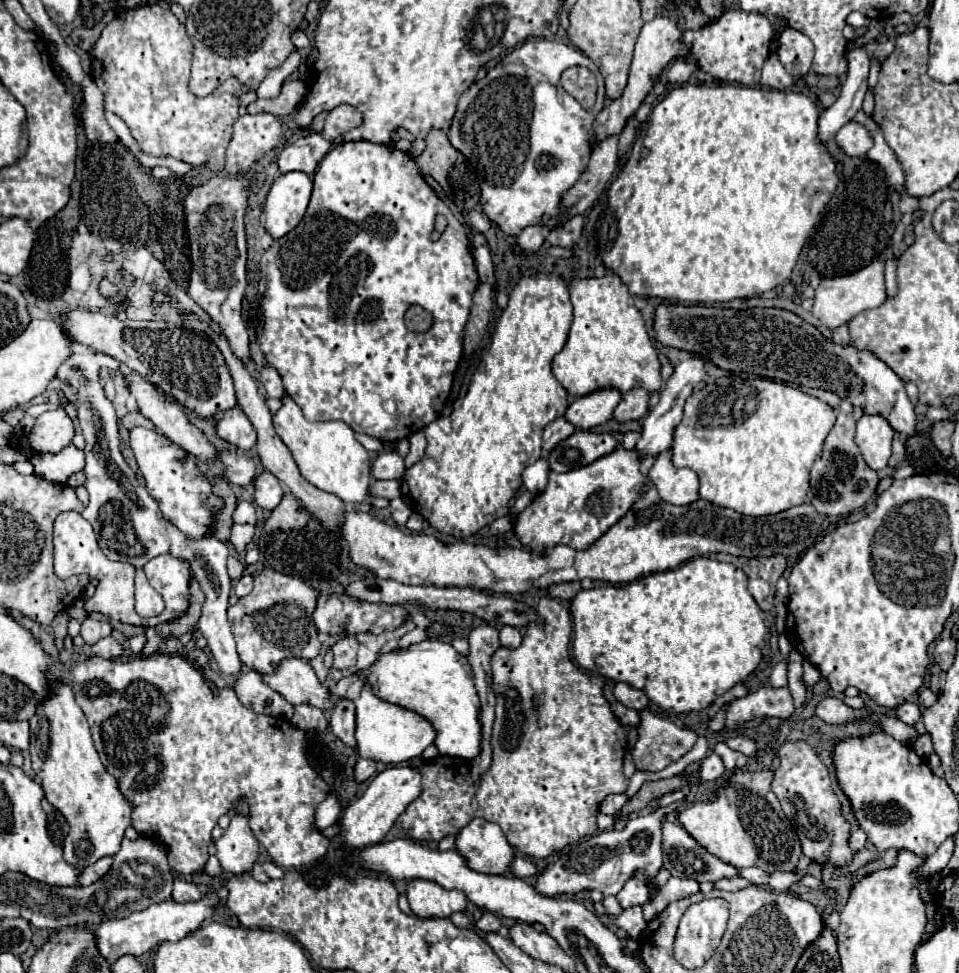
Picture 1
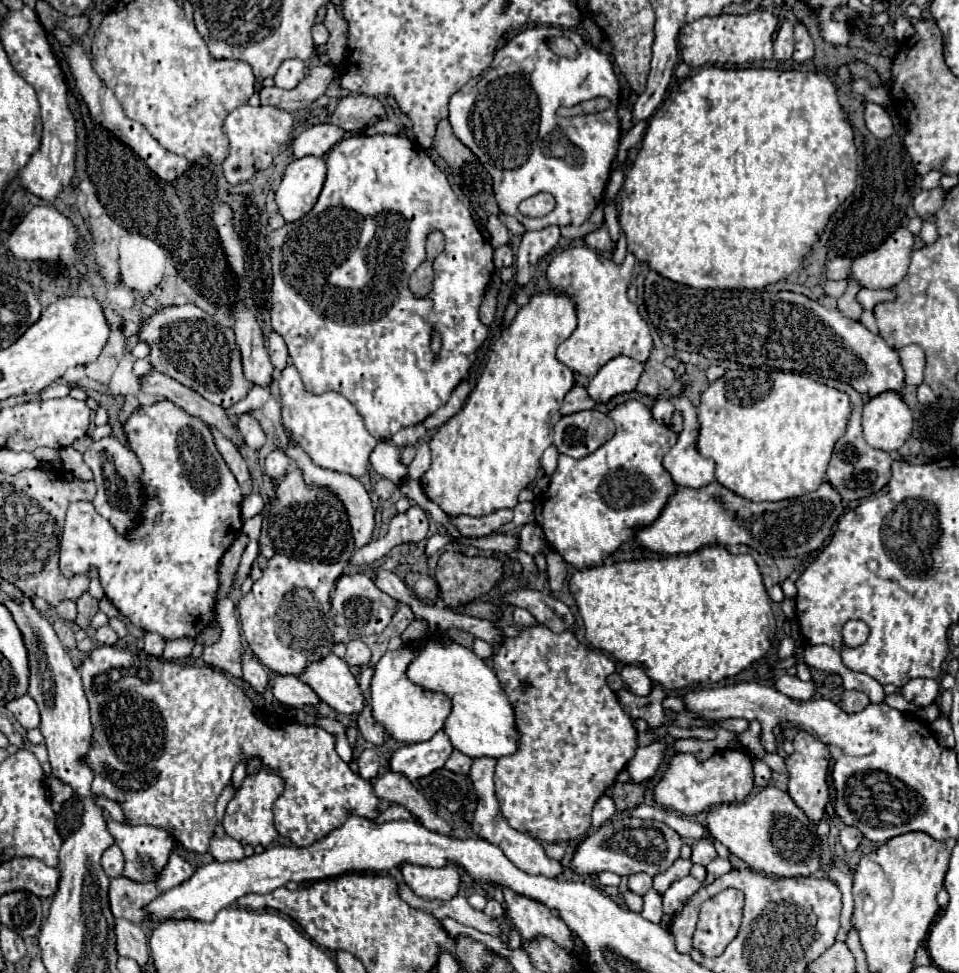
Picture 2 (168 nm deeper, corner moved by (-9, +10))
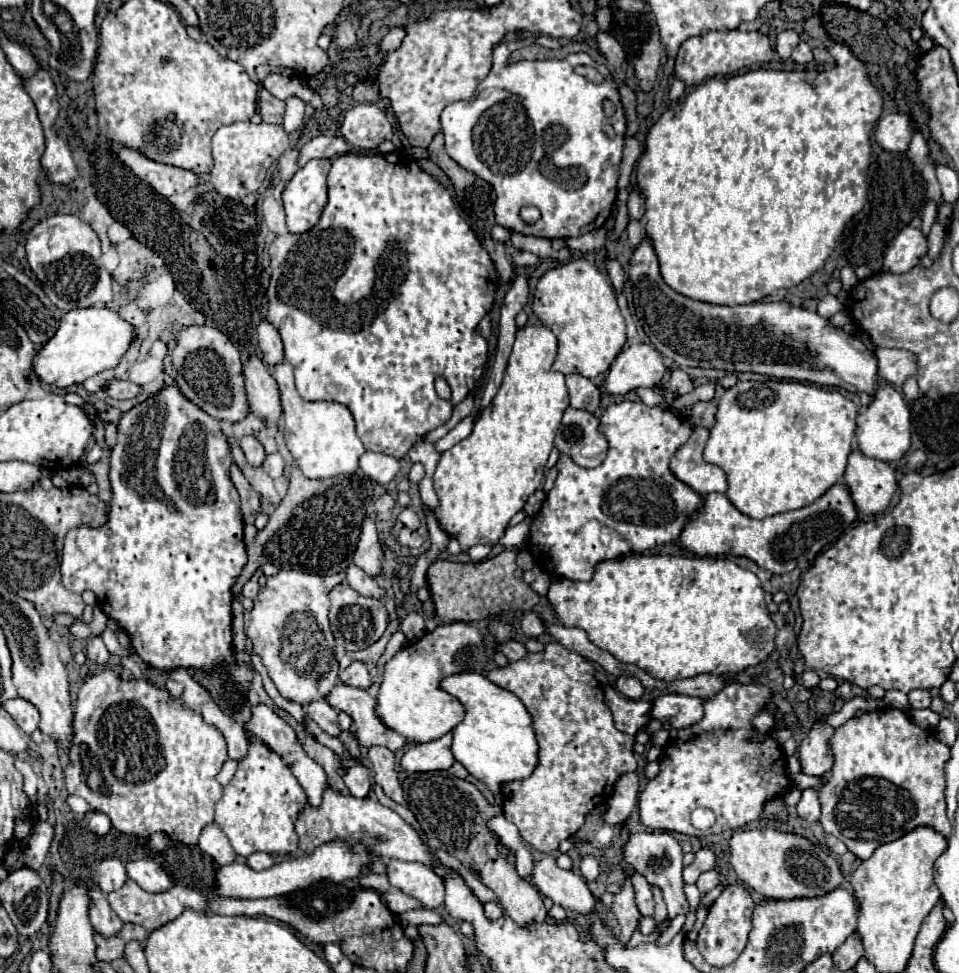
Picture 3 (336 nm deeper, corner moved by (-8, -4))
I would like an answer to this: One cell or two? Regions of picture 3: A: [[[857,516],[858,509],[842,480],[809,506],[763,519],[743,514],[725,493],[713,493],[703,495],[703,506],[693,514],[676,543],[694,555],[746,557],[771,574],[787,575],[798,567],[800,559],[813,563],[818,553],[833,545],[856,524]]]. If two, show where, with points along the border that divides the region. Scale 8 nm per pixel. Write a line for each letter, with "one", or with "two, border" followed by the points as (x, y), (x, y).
A: one

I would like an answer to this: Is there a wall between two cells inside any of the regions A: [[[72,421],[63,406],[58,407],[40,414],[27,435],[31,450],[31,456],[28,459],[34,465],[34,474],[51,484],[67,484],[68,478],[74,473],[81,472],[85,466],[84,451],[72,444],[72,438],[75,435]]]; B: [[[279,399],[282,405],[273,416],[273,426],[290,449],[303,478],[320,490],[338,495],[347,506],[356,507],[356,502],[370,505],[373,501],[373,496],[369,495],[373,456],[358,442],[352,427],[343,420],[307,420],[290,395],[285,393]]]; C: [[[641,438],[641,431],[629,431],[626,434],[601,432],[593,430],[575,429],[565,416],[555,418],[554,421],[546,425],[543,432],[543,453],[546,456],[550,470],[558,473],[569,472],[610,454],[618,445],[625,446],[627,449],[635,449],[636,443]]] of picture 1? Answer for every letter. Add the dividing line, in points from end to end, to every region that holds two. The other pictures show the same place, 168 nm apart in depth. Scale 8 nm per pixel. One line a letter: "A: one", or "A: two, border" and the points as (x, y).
A: two, border (71, 443), (56, 453), (31, 453)
B: one
C: two, border (575, 431), (561, 439), (545, 455)

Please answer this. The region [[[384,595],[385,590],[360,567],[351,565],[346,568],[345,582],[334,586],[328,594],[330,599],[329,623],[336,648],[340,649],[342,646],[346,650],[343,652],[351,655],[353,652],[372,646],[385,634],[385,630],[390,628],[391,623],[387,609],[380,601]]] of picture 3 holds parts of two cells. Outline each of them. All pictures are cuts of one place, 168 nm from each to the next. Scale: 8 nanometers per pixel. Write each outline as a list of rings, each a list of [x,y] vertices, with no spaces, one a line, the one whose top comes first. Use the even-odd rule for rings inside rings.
[[[351,565],[346,568],[345,581],[352,589],[359,592],[361,596],[380,599],[385,595],[385,590],[379,583],[371,576],[368,576],[368,574],[365,574],[364,571],[356,565]]]
[[[346,581],[334,586],[328,596],[330,599],[329,623],[335,645],[338,649],[342,646],[346,654],[351,655],[353,652],[372,646],[391,626],[387,609],[380,599],[361,596],[359,592],[346,584]]]

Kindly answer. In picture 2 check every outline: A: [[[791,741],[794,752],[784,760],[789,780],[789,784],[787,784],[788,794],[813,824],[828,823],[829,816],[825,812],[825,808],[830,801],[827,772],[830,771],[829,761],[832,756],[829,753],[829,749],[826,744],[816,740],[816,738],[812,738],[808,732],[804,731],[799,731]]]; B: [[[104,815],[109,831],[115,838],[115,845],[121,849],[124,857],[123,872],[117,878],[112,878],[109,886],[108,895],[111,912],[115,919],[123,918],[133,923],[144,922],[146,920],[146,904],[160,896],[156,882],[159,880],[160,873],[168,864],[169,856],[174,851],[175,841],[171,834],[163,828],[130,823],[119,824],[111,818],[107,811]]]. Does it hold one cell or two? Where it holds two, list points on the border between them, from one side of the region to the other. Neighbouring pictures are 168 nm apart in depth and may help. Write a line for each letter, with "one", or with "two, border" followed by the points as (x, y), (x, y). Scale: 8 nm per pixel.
A: one
B: two, border (119, 875), (123, 875), (131, 880), (155, 883)

